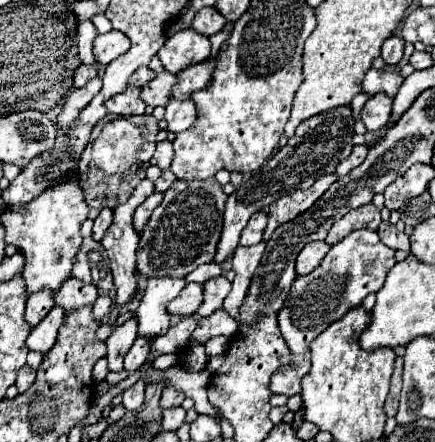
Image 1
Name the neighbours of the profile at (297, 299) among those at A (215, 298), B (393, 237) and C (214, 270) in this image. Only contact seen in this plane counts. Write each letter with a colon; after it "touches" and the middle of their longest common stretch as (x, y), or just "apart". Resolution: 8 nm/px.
A: apart
B: touches (383, 242)
C: apart

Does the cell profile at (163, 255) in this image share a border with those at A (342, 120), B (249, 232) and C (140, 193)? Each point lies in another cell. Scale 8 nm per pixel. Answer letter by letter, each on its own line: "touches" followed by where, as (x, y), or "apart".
A: touches (221, 230)
B: apart
C: touches (135, 252)

